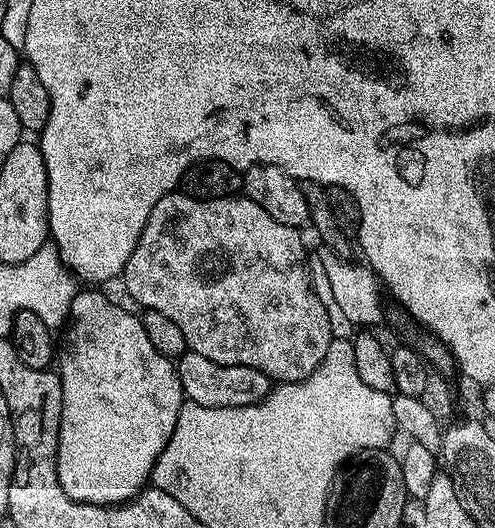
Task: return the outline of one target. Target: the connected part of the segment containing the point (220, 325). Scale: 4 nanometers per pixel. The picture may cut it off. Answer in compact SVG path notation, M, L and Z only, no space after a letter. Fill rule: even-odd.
M181 190L169 192L156 206L152 206L152 214L148 214L148 222L140 234L140 242L136 242L136 250L132 250L132 258L128 258L126 269L121 274L121 283L126 283L126 292L139 304L139 309L151 308L164 318L172 318L176 326L184 333L187 349L196 354L204 354L204 358L212 358L212 362L220 362L224 366L252 366L252 370L260 370L270 377L271 381L291 384L312 375L324 362L324 354L328 354L328 346L332 339L328 312L323 297L314 293L310 285L310 272L306 269L306 252L302 249L303 233L284 222L276 222L264 206L256 206L245 194L232 196L215 196L203 198L188 196Z

